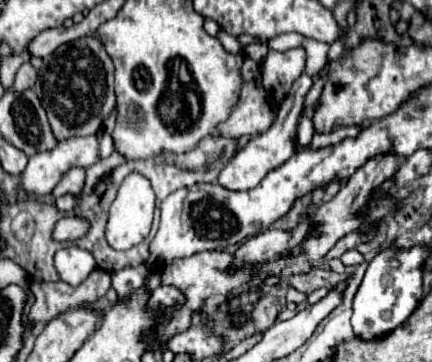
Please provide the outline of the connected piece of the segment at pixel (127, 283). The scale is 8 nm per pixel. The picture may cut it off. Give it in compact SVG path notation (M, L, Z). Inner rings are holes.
M146 265L114 271L114 273L112 273L112 287L116 289L116 293L118 293L120 297L126 297L126 295L134 293L136 289L140 289L142 285L146 285L148 275L150 275L150 271L148 271Z

